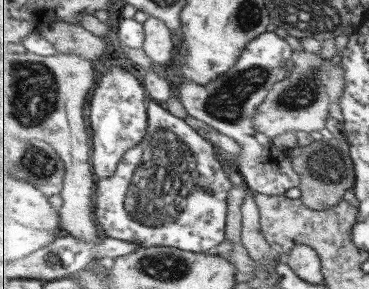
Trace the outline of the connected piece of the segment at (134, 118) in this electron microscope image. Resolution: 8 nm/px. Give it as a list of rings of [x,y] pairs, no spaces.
[[[109,66],[93,93],[90,113],[93,128],[93,171],[96,178],[116,174],[128,150],[140,144],[148,133],[149,96],[144,83],[120,66]]]

